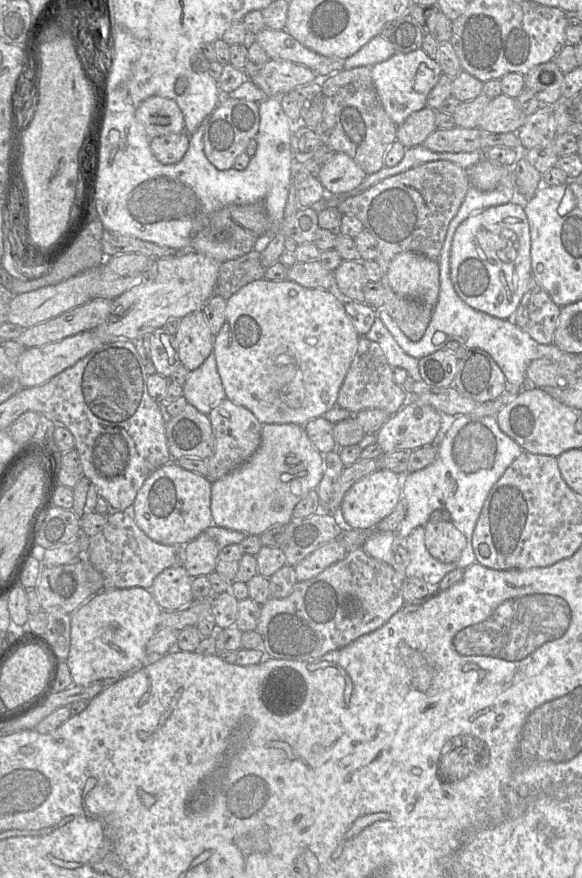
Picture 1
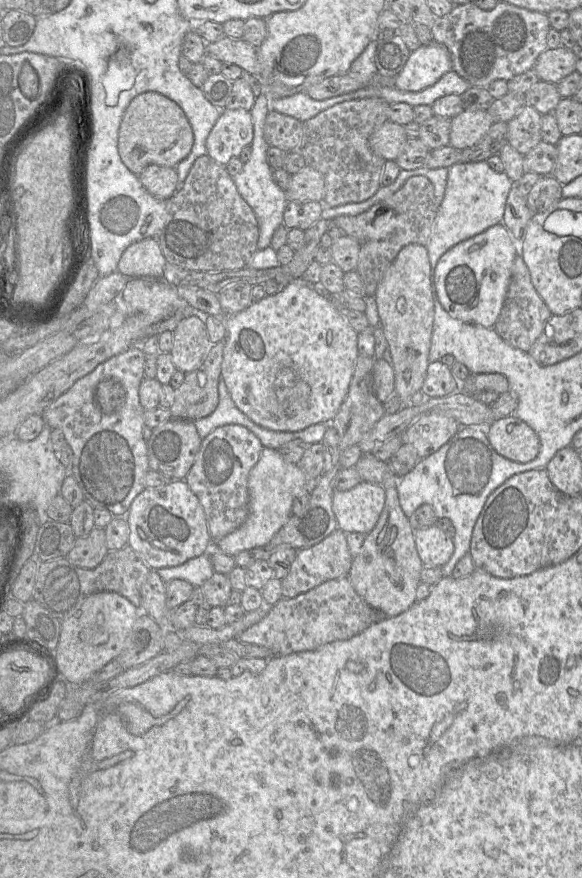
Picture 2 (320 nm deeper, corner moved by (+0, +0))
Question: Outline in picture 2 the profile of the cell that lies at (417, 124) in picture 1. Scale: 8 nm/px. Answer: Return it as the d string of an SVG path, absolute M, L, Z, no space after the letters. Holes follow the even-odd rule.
M386 121L369 137L372 151L386 161L395 161L408 137L404 126Z

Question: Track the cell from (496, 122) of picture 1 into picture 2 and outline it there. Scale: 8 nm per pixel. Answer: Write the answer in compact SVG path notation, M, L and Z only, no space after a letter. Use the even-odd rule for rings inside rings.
M463 110L451 120L449 145L458 150L472 147L493 123L487 110Z

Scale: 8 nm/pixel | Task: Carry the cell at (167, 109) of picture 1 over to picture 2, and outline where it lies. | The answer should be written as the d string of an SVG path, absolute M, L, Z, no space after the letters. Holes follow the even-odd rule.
M153 91L134 97L126 108L118 131L118 152L122 162L135 175L149 165L176 167L193 146L192 127L180 106Z

